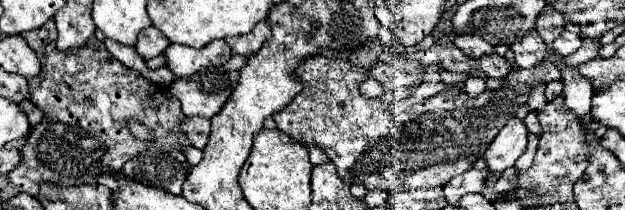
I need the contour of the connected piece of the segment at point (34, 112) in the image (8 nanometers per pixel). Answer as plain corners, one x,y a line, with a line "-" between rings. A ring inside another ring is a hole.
30,100
22,102
22,106
26,108
26,114
28,114
28,118
30,118
30,124
36,126
36,124
42,120
42,110
40,110
34,102
30,102

